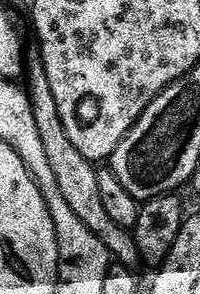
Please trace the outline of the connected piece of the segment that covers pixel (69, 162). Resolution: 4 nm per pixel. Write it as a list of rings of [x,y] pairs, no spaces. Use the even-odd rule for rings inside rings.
[[[37,49],[25,52],[25,79],[24,90],[30,98],[30,105],[36,115],[36,129],[40,129],[40,145],[44,145],[44,157],[48,157],[48,165],[52,168],[53,175],[56,176],[56,185],[60,185],[60,193],[63,195],[64,201],[68,201],[72,213],[76,213],[76,217],[80,217],[80,221],[84,221],[84,225],[88,225],[88,229],[92,229],[92,233],[96,233],[96,237],[100,237],[100,241],[104,241],[110,258],[115,264],[131,269],[137,268],[136,265],[139,266],[140,260],[133,234],[120,229],[120,225],[116,225],[116,221],[112,221],[112,217],[108,217],[104,205],[100,202],[100,189],[96,182],[98,173],[95,164],[86,159],[84,153],[80,153],[80,149],[76,149],[76,145],[72,145],[68,133],[64,133],[64,121],[60,121],[60,113],[56,109],[56,97],[52,97],[52,85],[48,85],[42,52]]]

